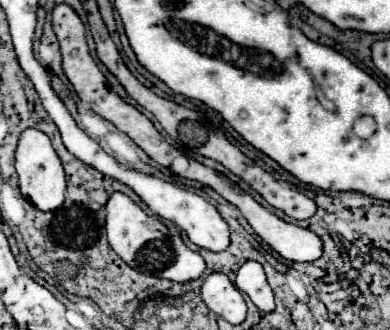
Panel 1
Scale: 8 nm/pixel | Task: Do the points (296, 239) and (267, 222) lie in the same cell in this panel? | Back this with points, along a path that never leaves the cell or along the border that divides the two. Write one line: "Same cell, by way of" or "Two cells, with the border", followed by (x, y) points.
Same cell, by way of (281, 235)

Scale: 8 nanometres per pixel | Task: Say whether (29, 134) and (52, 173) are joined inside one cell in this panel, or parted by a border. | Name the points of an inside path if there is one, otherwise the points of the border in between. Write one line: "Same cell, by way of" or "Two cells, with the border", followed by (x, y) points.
Same cell, by way of (45, 154)

